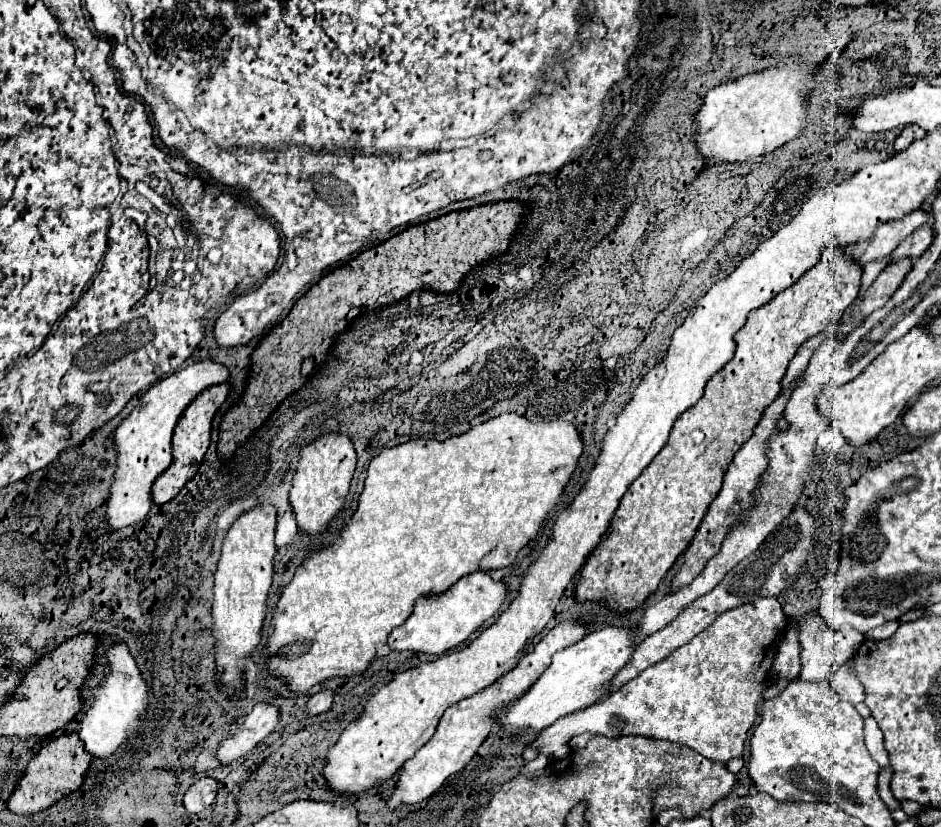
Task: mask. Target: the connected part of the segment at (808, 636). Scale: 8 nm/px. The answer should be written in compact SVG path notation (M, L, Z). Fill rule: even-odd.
M808 612L800 622L798 622L798 642L802 646L800 652L800 660L802 660L802 672L800 678L808 680L808 682L820 682L820 680L828 680L828 674L840 666L840 662L846 662L848 658L852 658L858 650L858 646L864 642L864 636L854 630L852 626L842 626L838 630L830 628L828 622L816 614L816 612Z

